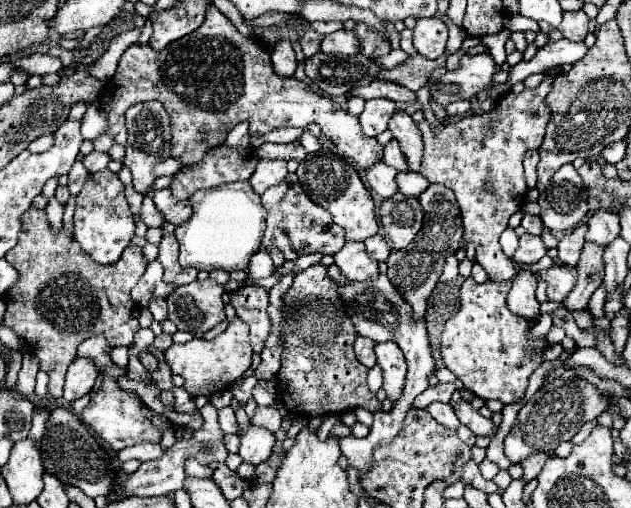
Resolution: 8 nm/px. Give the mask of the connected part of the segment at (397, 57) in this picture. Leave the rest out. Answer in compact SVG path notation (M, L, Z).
M393 49L387 55L373 58L373 61L380 67L391 69L405 61L404 58L407 58L407 54L402 54L405 54L405 52L401 49Z

